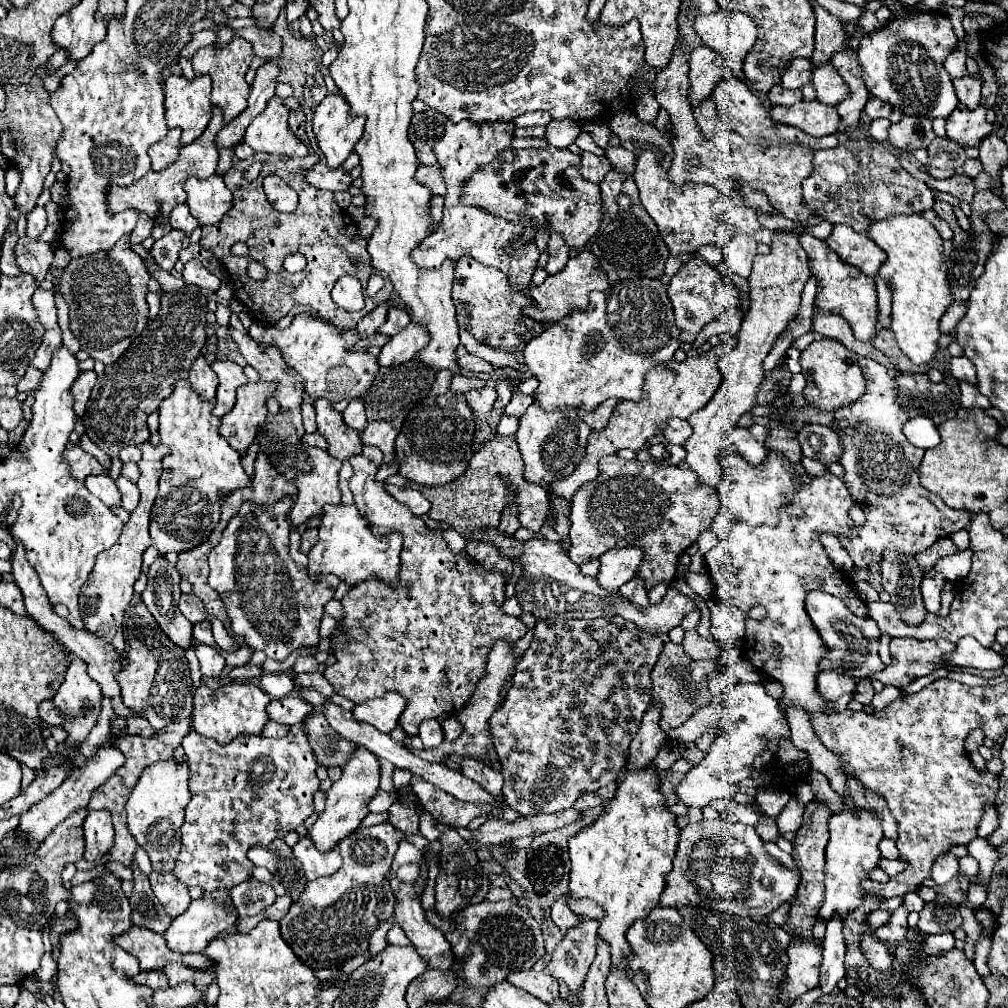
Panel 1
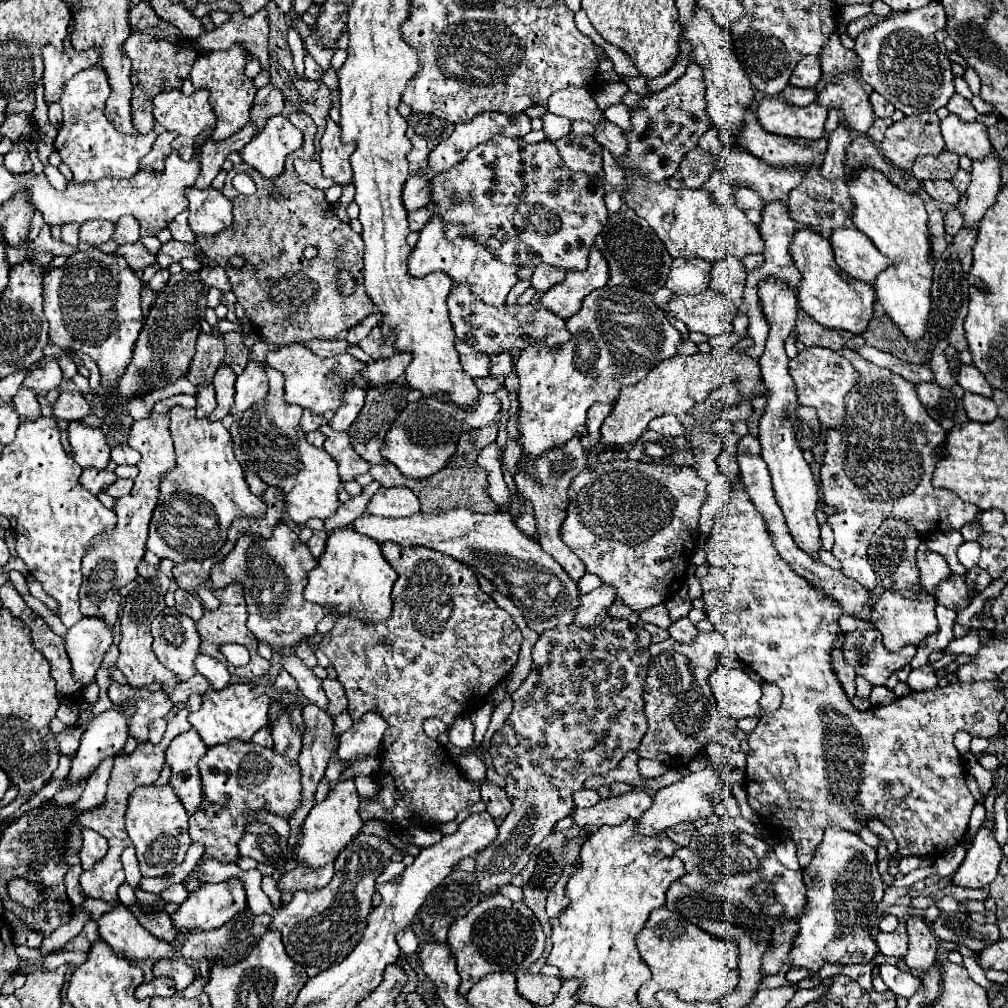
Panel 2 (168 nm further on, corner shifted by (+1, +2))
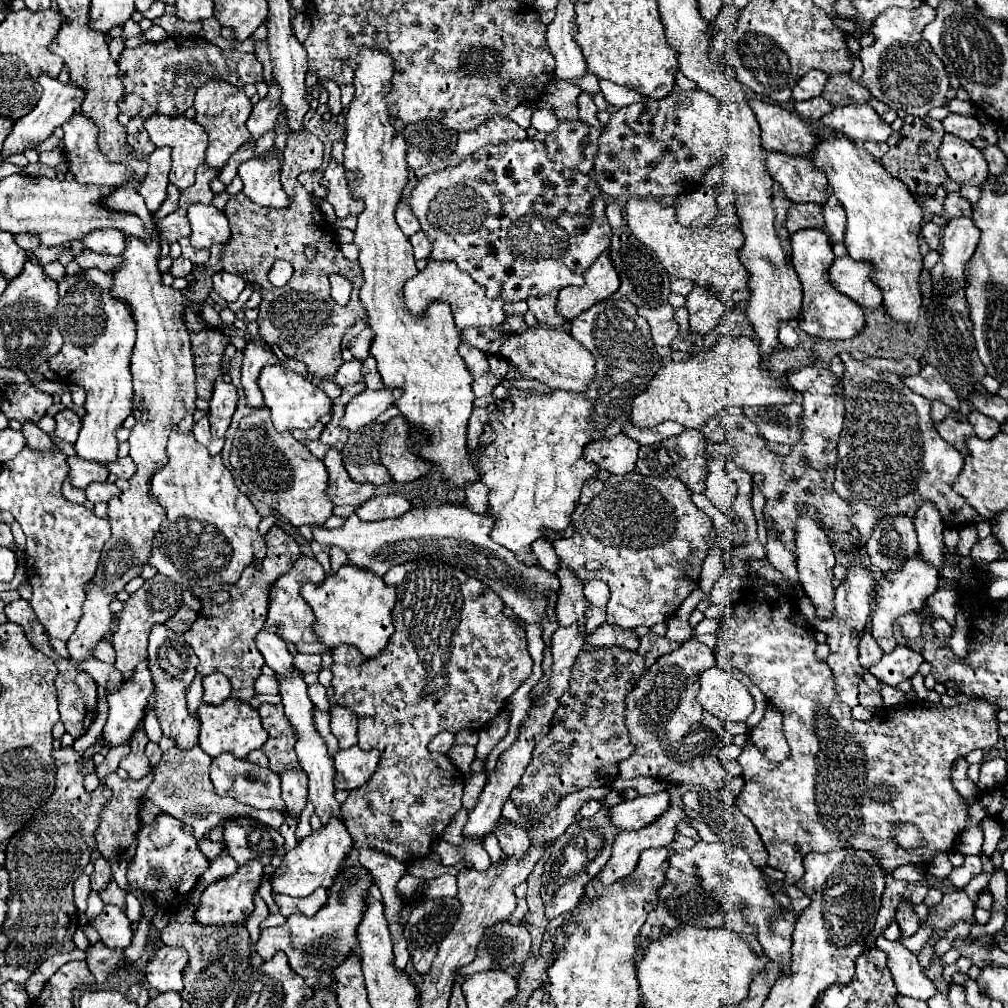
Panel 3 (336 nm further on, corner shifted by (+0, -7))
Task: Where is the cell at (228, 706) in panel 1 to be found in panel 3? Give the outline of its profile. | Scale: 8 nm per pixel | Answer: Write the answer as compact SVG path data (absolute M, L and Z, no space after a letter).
M228 698L220 706L202 704L198 708L200 718L200 748L216 758L222 752L232 752L236 758L246 758L250 750L262 748L262 744L268 740L268 732L262 728L260 714L256 708L252 708L248 702L240 702L236 698Z

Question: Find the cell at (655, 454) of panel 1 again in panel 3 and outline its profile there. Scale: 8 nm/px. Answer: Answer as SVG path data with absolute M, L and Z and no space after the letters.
M684 430L682 434L668 438L664 442L652 444L652 446L640 446L640 454L638 454L638 462L636 462L636 470L644 476L662 476L662 478L680 478L692 492L696 494L704 494L706 486L706 438L700 430Z

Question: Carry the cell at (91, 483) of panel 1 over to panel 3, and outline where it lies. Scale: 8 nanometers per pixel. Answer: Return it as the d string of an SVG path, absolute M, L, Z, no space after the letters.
M70 456L68 466L70 466L72 484L80 490L86 490L92 482L108 480L108 468L98 464L98 462L88 462L80 456Z

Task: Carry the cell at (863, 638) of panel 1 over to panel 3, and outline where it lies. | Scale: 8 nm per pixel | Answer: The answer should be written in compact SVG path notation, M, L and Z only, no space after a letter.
M900 644L890 654L882 654L880 662L876 666L872 666L870 674L876 676L884 684L896 686L898 682L912 678L918 672L922 662L924 662L924 658L918 652Z

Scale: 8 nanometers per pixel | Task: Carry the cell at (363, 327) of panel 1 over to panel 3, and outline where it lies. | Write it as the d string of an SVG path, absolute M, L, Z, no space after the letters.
M366 326L366 328L364 328L364 330L350 342L350 352L354 354L354 358L364 360L364 358L368 356L370 344L372 344L372 328Z

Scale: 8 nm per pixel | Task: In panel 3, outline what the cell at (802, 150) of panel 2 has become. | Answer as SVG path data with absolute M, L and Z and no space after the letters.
M788 154L766 156L766 168L774 182L782 186L786 196L794 202L824 204L828 198L828 180L824 170L816 170L810 158L788 158Z

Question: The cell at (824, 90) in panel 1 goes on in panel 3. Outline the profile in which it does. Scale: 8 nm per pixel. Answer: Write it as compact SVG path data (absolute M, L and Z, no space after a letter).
M852 102L844 108L834 108L830 114L824 114L822 124L856 142L886 142L892 134L890 124L886 124L868 104Z

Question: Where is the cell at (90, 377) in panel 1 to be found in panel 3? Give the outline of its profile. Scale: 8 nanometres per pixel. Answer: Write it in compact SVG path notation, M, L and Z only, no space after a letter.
M64 408L54 416L54 420L56 420L56 432L54 432L56 438L74 444L80 432L80 416L74 410Z

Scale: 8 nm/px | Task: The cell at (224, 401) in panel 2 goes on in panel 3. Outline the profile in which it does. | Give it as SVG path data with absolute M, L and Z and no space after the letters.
M218 380L210 400L210 426L212 426L214 438L222 438L224 432L228 430L236 404L238 404L238 392L234 384Z

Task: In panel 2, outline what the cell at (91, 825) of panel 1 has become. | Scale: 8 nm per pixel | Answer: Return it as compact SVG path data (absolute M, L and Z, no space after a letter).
M83 829L83 849L79 853L83 869L91 869L95 863L99 863L107 853L107 839L91 829Z

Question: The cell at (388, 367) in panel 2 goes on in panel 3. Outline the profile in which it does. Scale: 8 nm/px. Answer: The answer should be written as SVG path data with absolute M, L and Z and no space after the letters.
M364 390L362 394L354 396L348 406L346 406L346 414L340 422L342 428L346 428L348 432L356 432L358 428L366 426L368 422L376 420L386 408L390 408L394 404L394 400L398 398L400 390Z

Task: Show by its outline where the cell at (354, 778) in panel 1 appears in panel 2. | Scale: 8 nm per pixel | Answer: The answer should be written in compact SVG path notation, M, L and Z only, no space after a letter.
M353 779L337 783L337 787L327 795L327 799L323 803L317 803L309 811L309 815L303 823L303 837L297 843L297 855L295 855L297 863L307 869L319 869L319 867L335 861L337 855L345 849L345 845L351 843L363 827L357 807L359 807L359 795L353 785Z

